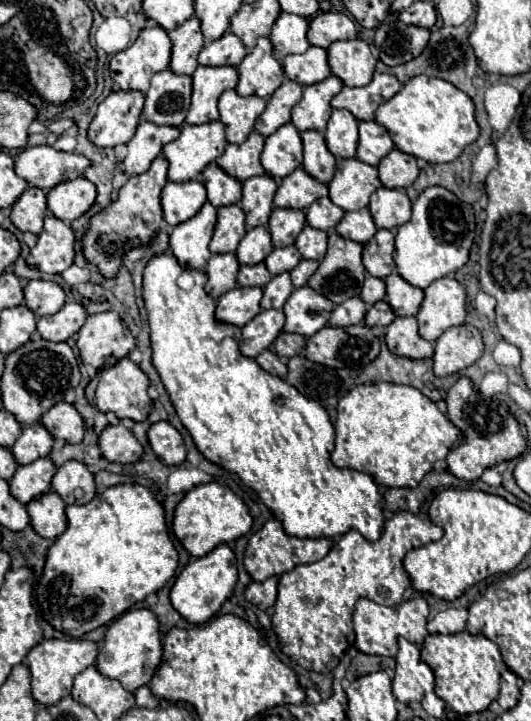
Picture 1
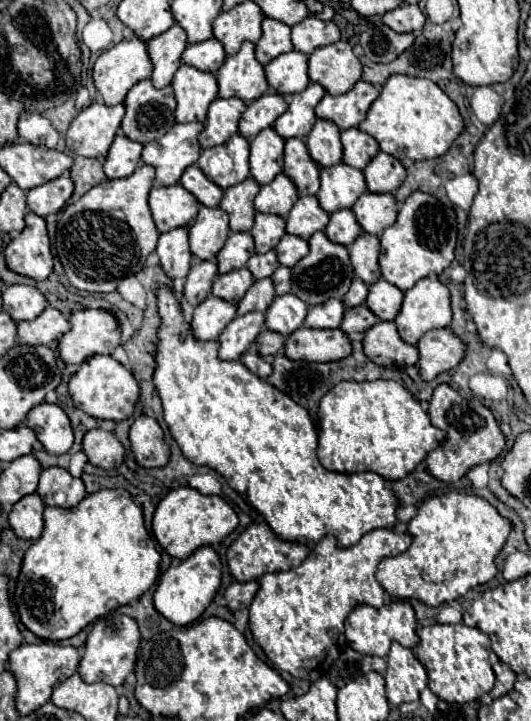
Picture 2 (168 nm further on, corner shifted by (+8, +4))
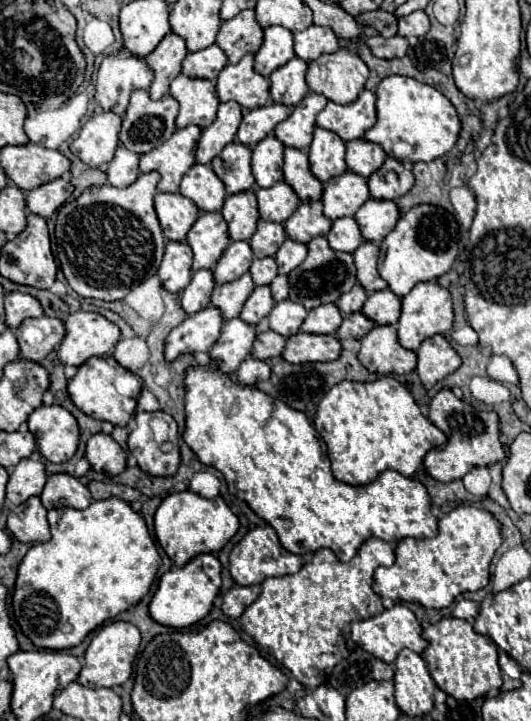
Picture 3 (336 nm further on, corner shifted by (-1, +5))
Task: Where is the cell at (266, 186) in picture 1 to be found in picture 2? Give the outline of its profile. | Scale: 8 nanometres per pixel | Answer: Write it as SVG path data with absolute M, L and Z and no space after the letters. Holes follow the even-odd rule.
M249 176L247 180L229 186L221 200L221 208L229 214L229 228L233 232L249 232L255 220L255 206L253 200L259 192L259 184Z

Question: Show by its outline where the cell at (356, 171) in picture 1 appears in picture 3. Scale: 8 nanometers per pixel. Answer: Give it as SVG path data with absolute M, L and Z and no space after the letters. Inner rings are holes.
M346 171L344 175L330 179L328 187L324 185L322 193L324 215L332 221L340 217L352 217L368 199L370 191L366 179Z

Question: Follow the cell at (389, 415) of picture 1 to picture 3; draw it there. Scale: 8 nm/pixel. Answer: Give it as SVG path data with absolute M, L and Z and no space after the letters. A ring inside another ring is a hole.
M390 375L372 383L336 383L318 403L314 423L326 441L334 477L348 485L368 485L388 469L412 477L424 455L446 443L446 435L420 413L410 391Z

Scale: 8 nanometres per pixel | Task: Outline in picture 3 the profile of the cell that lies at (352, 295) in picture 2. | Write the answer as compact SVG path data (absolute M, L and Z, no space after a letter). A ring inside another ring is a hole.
M354 285L352 291L344 293L344 295L338 299L336 305L338 305L338 309L340 309L342 315L350 315L350 313L360 311L362 305L364 305L364 301L366 301L366 291L364 291L360 285Z

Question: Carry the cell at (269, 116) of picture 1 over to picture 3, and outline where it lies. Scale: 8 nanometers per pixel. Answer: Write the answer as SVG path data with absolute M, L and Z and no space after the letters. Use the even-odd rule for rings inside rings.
M268 103L264 107L252 109L244 113L244 119L238 127L238 141L242 145L254 147L258 141L262 141L264 137L268 137L274 127L284 121L290 115L290 107L286 105L278 105L278 103Z

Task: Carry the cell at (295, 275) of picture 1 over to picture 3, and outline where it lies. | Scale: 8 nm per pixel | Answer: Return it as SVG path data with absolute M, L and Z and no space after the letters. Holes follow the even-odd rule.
M278 275L270 283L270 291L272 291L272 299L274 301L284 301L288 297L288 277L286 275Z

